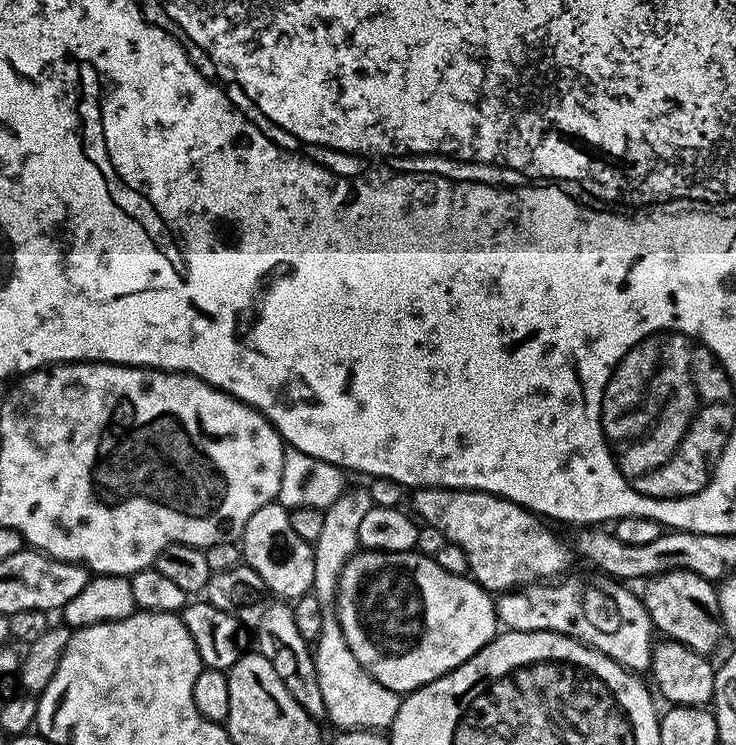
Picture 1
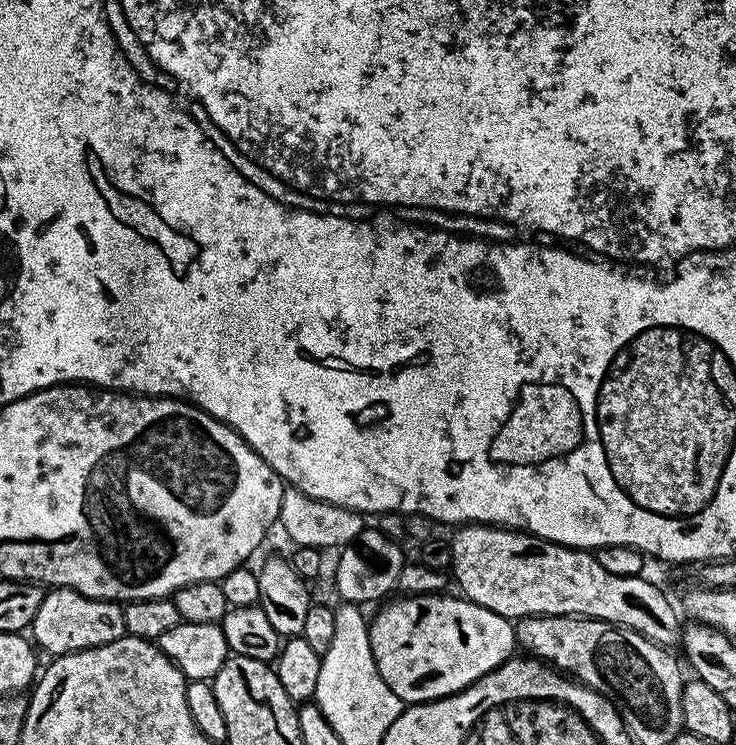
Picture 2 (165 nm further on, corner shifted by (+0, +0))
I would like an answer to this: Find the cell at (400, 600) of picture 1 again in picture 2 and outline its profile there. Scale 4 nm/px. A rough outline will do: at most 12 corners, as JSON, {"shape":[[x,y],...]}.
{"shape":[[401,595],[368,625],[405,705],[469,688],[517,651],[463,595]]}

